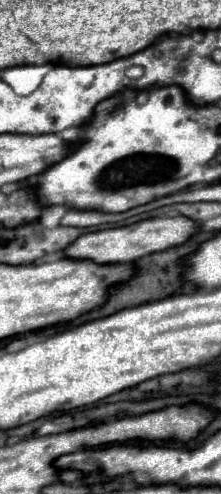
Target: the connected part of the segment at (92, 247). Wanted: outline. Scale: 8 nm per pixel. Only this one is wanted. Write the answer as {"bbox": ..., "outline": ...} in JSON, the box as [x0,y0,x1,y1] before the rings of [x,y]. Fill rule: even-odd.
{"bbox":[64,216,196,264],"outline":[[[166,216],[166,218],[148,218],[130,226],[122,228],[108,228],[108,230],[98,230],[98,232],[88,232],[78,236],[74,244],[68,244],[64,248],[64,256],[72,260],[92,260],[96,264],[132,264],[138,258],[166,250],[170,246],[178,246],[186,242],[192,234],[196,232],[194,222],[186,220],[184,216]]]}

